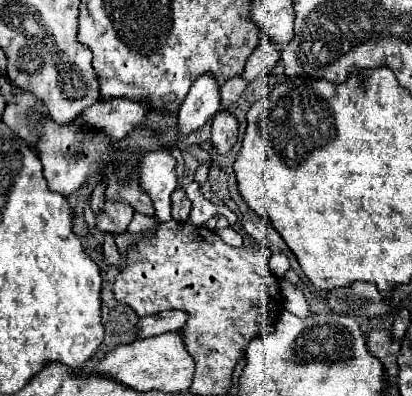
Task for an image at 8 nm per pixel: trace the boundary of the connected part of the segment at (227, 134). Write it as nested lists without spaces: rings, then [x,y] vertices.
[[[226,111],[216,113],[212,121],[212,139],[210,141],[220,155],[228,155],[238,141],[238,121]]]

